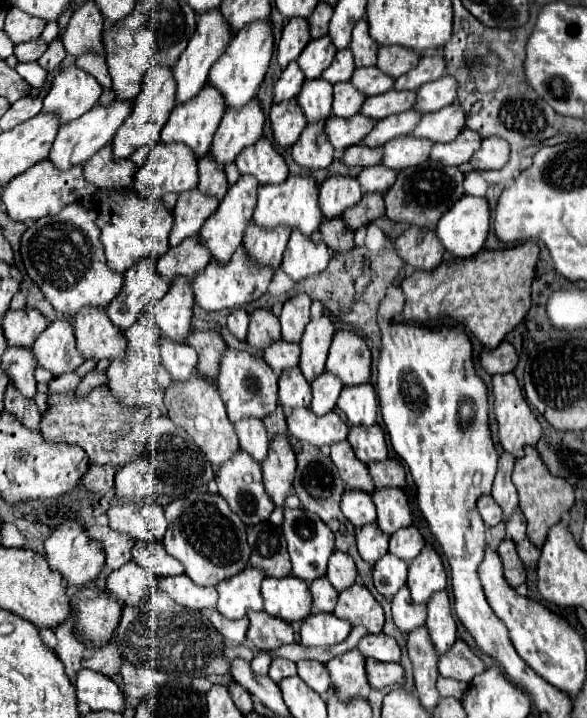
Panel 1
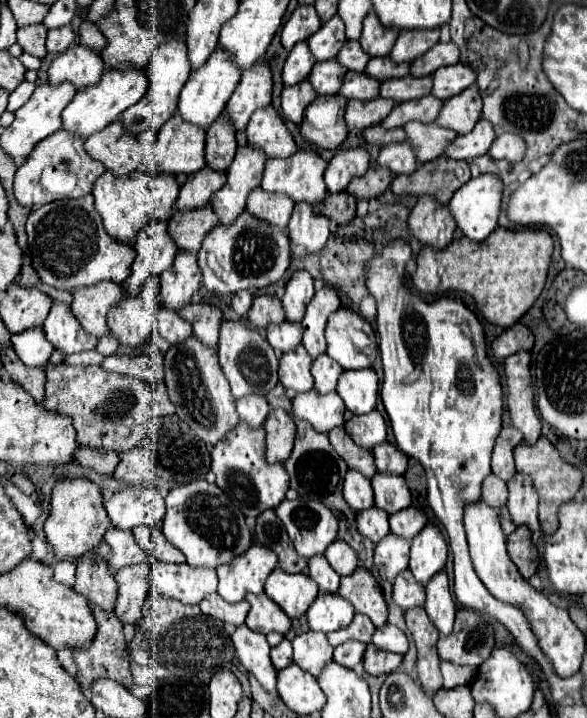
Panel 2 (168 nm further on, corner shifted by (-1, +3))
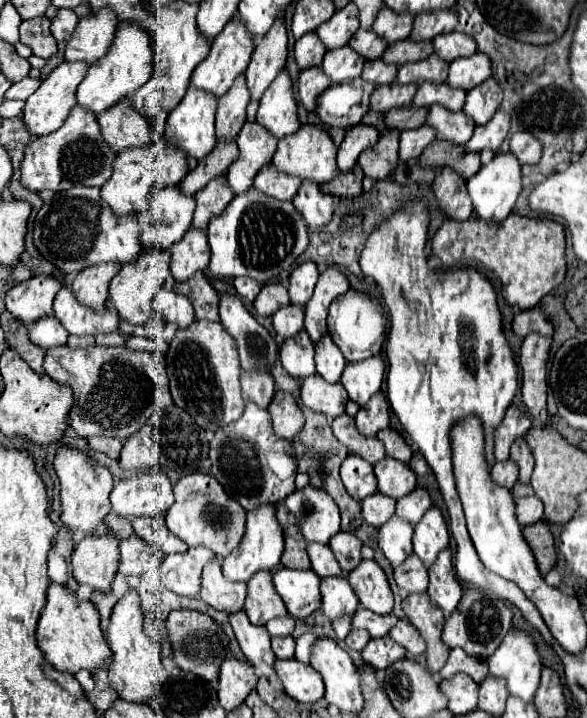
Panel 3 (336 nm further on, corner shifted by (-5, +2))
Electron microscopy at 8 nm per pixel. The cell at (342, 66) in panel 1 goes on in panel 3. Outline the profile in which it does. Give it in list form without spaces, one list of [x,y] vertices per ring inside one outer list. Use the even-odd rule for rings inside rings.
[[[359,28],[359,30],[353,34],[353,38],[349,40],[349,46],[351,46],[355,52],[363,54],[367,60],[371,60],[371,58],[375,60],[375,58],[381,58],[381,56],[383,56],[383,52],[385,52],[385,48],[387,48],[389,44],[387,44],[387,40],[379,38],[375,32]]]

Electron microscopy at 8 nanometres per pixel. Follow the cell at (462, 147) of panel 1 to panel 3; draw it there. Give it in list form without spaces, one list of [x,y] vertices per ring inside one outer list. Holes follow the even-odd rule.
[[[497,110],[487,124],[475,128],[471,140],[465,144],[467,152],[481,152],[483,148],[499,150],[499,146],[509,134],[509,124],[511,124],[511,116],[503,110]]]

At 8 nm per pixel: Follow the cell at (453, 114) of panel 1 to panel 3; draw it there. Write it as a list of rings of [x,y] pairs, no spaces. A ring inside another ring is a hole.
[[[491,76],[473,90],[469,90],[463,112],[471,116],[475,124],[487,124],[497,112],[501,100],[503,100],[503,90],[499,88],[497,80]]]

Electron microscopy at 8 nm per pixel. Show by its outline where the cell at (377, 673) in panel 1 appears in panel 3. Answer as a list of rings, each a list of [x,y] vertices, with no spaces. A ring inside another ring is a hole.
[[[385,636],[385,638],[371,638],[369,644],[361,650],[361,656],[375,670],[383,670],[391,662],[407,656],[407,650],[401,644],[397,644],[393,638]]]

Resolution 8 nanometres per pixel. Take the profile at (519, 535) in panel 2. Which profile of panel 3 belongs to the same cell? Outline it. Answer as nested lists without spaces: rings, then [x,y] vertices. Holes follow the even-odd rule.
[[[539,520],[539,522],[523,528],[523,536],[525,536],[527,544],[531,546],[535,558],[537,558],[541,574],[547,574],[557,562],[555,540],[553,540],[553,534],[551,536],[549,534],[551,532],[549,532],[549,526],[547,526],[545,520]],[[549,546],[551,546],[551,560],[549,560]]]

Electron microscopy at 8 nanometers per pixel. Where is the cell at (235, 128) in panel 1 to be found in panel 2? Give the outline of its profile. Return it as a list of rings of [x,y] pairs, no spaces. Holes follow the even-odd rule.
[[[265,63],[255,65],[251,73],[243,73],[237,89],[233,91],[225,113],[235,131],[245,131],[251,115],[259,107],[271,103],[271,69]]]

